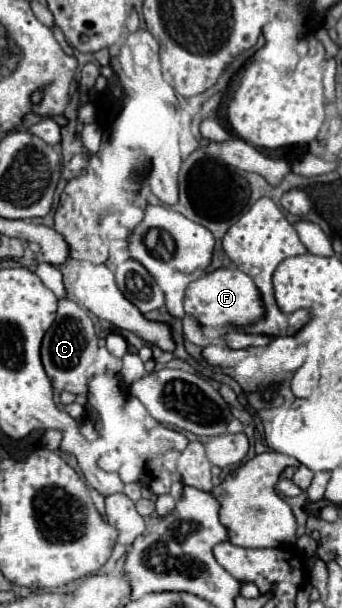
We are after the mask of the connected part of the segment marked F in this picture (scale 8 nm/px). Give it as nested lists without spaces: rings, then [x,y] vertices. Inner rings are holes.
[[[220,267],[204,273],[200,279],[192,281],[184,295],[184,311],[198,319],[202,325],[222,327],[222,325],[248,325],[262,317],[262,299],[258,297],[258,287],[252,277],[236,267]]]

